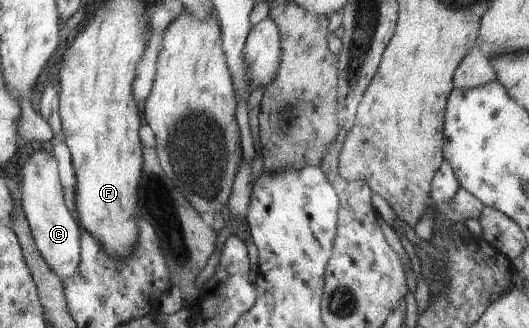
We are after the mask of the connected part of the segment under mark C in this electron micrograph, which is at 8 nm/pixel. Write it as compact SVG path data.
M37 149L29 152L21 169L22 201L26 209L37 247L43 253L53 271L64 280L79 273L79 220L69 209L62 170L58 159L49 150Z

